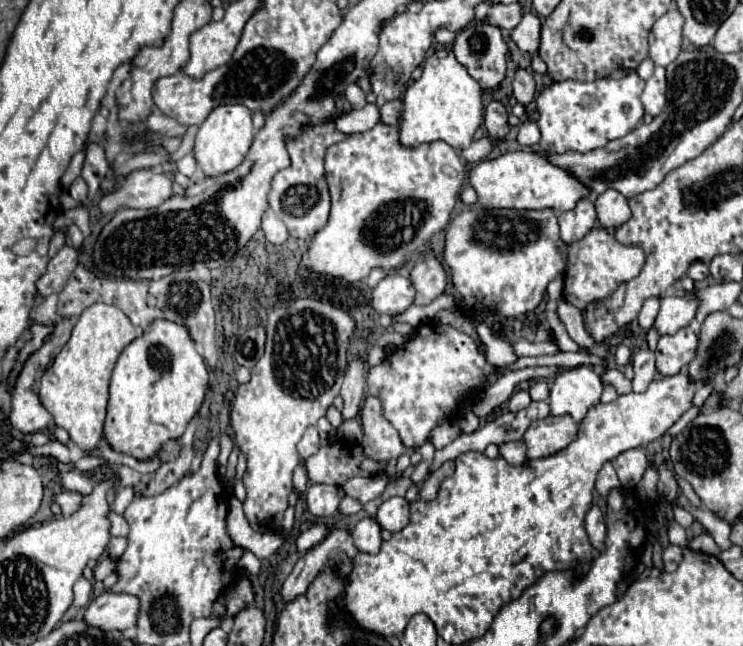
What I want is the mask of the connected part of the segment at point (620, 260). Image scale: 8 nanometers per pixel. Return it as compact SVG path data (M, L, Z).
M595 228L581 242L569 244L567 276L565 276L563 298L569 304L577 306L579 310L585 310L587 304L603 300L619 284L635 278L639 274L643 262L645 262L645 254L643 254L641 248L637 248L637 246L623 246L605 228Z

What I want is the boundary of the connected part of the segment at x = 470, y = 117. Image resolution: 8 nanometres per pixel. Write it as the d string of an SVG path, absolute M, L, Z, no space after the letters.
M437 50L423 64L423 74L403 96L399 142L405 148L417 148L435 140L445 140L455 150L465 150L473 142L475 130L483 124L481 86L467 74L451 50Z

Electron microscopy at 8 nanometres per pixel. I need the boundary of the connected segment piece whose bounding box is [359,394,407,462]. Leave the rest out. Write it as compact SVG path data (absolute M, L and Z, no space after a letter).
M365 396L359 420L363 426L363 448L373 460L383 462L407 452L397 430L393 430L391 422L383 416L381 400L377 396Z

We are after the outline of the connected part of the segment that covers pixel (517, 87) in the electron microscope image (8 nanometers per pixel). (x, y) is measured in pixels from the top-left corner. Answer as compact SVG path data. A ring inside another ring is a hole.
M517 70L513 78L513 96L517 98L517 102L523 106L529 106L535 98L535 92L537 88L535 88L533 76L527 70Z

